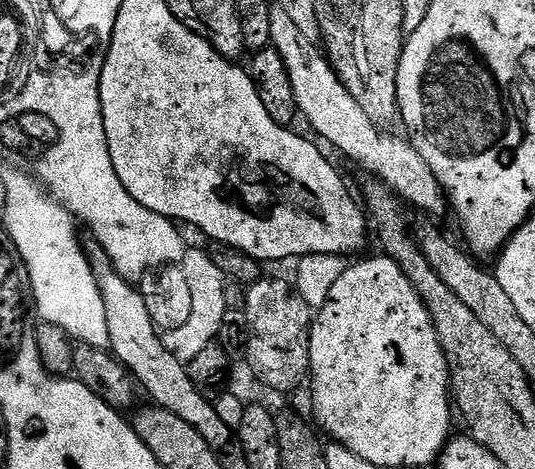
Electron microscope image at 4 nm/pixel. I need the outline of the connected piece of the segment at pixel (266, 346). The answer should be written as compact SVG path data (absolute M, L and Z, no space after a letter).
M261 279L254 285L247 286L248 298L244 301L244 313L248 316L248 365L256 372L256 377L264 385L277 389L280 393L288 393L300 384L305 384L310 373L310 335L314 311L302 299L295 284L284 281L267 281Z

